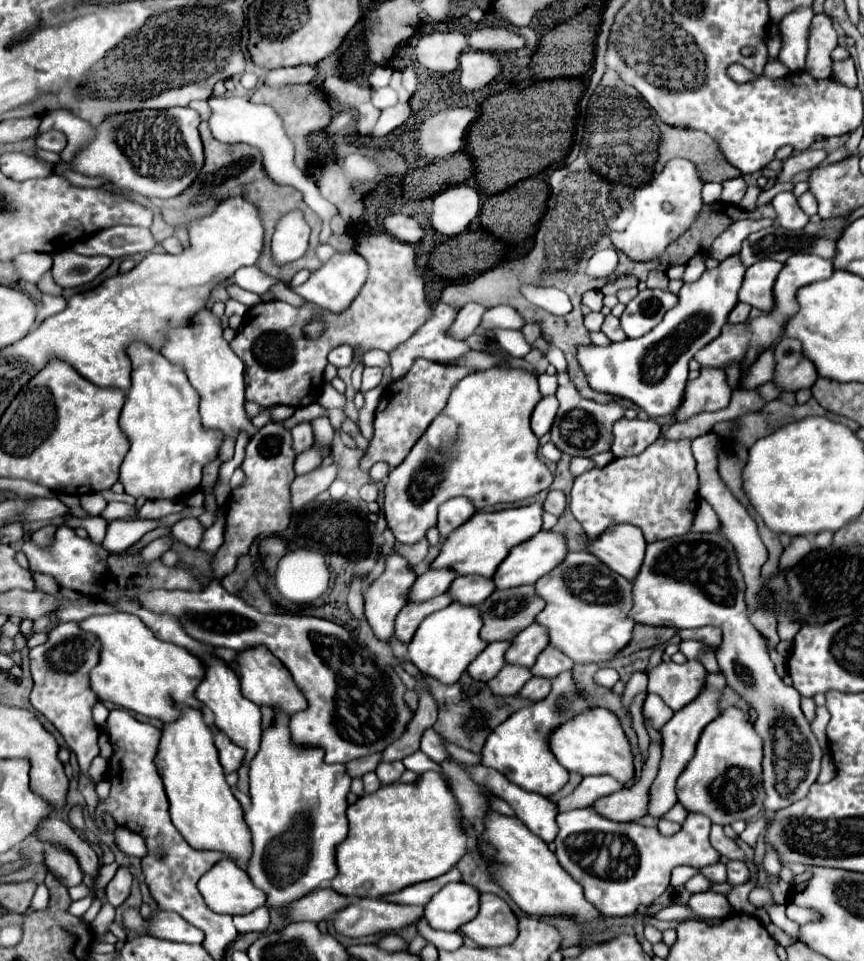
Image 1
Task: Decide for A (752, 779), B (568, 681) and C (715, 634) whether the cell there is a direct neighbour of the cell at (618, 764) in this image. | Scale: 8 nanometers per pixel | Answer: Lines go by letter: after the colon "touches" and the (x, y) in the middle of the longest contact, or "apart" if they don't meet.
A: apart
B: touches (558, 728)
C: apart

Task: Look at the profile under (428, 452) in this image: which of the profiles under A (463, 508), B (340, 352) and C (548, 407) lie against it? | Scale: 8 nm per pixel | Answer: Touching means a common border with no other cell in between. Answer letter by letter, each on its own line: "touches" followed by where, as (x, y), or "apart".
A: touches (452, 498)
B: apart
C: touches (530, 419)

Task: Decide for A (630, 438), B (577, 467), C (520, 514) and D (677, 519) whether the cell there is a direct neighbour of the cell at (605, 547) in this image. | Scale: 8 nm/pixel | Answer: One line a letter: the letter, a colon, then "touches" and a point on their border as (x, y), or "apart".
A: apart
B: apart
C: apart
D: touches (623, 523)

